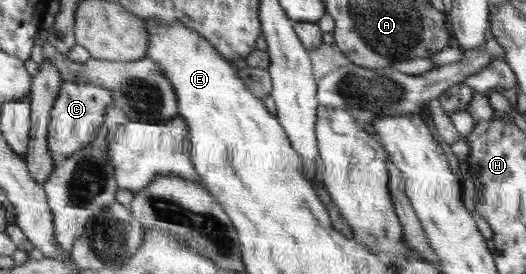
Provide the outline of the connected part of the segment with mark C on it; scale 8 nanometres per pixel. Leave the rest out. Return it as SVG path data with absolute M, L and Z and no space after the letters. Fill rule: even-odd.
M64 80L51 110L48 129L48 152L69 157L73 152L86 146L93 138L102 134L108 124L105 122L105 110L113 104L109 90L93 82Z

